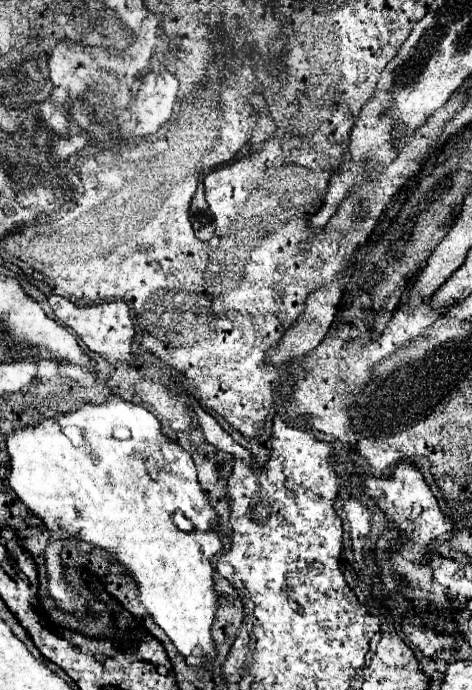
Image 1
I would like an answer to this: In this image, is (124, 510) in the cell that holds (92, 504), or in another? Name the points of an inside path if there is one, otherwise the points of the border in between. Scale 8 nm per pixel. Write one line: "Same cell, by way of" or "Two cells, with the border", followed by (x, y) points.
Same cell, by way of (107, 513)

